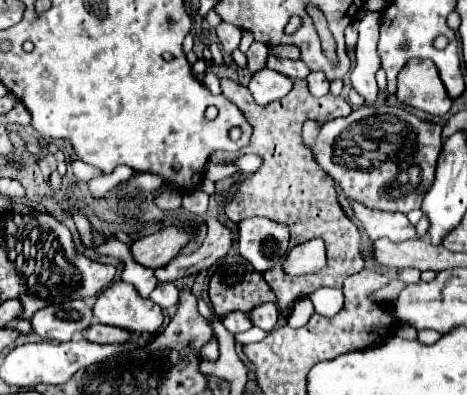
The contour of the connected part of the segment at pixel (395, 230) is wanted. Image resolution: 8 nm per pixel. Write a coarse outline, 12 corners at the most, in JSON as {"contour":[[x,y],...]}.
{"contour":[[351,202],[371,240],[417,238],[405,214],[371,210]]}

